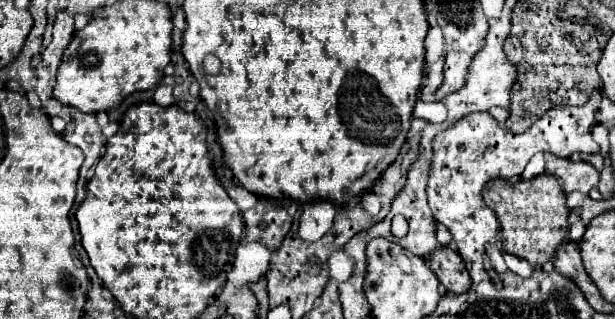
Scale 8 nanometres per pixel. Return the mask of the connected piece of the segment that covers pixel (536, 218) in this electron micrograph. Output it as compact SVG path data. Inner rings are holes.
M542 174L532 180L518 180L516 184L492 180L484 188L484 200L498 216L504 252L526 260L532 266L542 266L548 260L554 260L558 246L568 240L570 208L566 206L566 194L554 176Z

